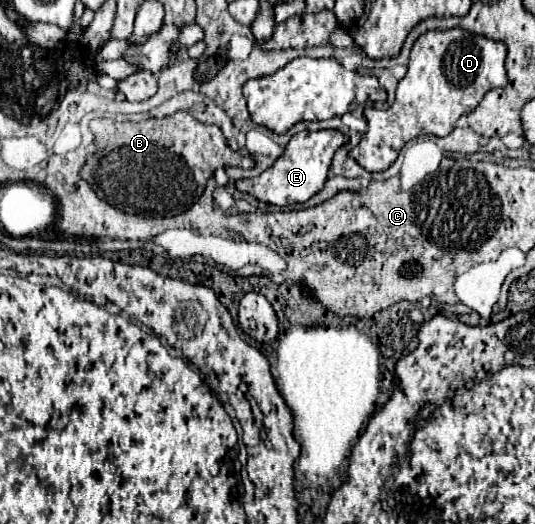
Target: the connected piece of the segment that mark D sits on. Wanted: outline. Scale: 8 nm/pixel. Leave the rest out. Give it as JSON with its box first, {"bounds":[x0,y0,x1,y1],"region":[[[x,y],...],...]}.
{"bounds":[349,31,507,171],"region":[[[427,31],[411,47],[407,75],[399,81],[395,103],[389,109],[367,107],[367,133],[349,155],[367,171],[387,169],[399,155],[399,149],[417,135],[445,137],[455,129],[461,115],[471,113],[487,91],[507,85],[505,73],[507,47],[501,41],[463,31]]]}

